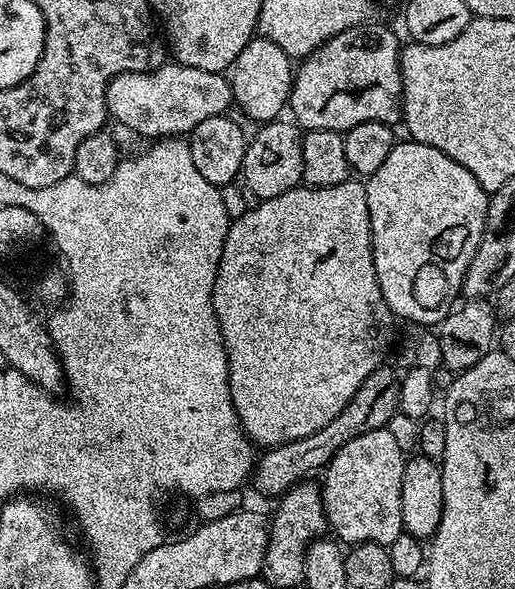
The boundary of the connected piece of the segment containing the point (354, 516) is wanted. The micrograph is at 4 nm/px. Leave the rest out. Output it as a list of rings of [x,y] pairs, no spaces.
[[[388,428],[359,434],[334,454],[323,470],[325,484],[320,485],[320,490],[328,527],[338,541],[341,539],[345,546],[367,542],[387,546],[399,538],[403,531],[401,491],[406,459],[407,453],[399,450],[395,434]]]

